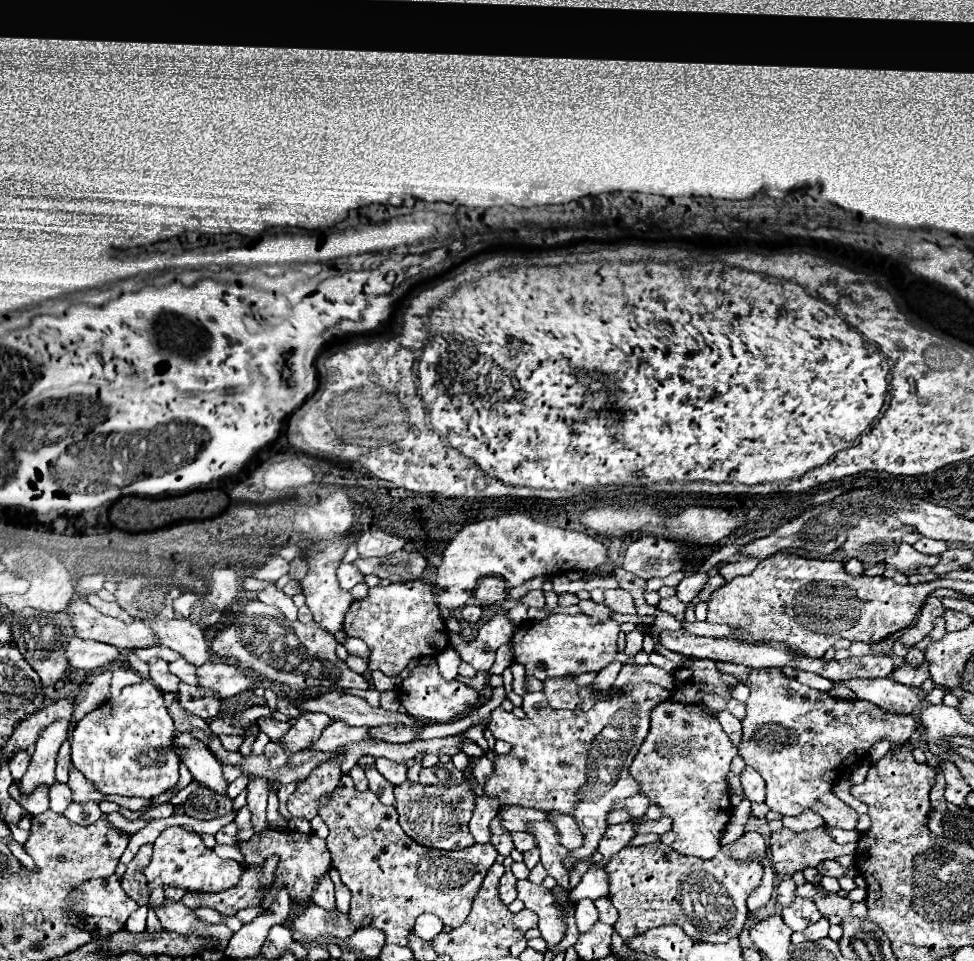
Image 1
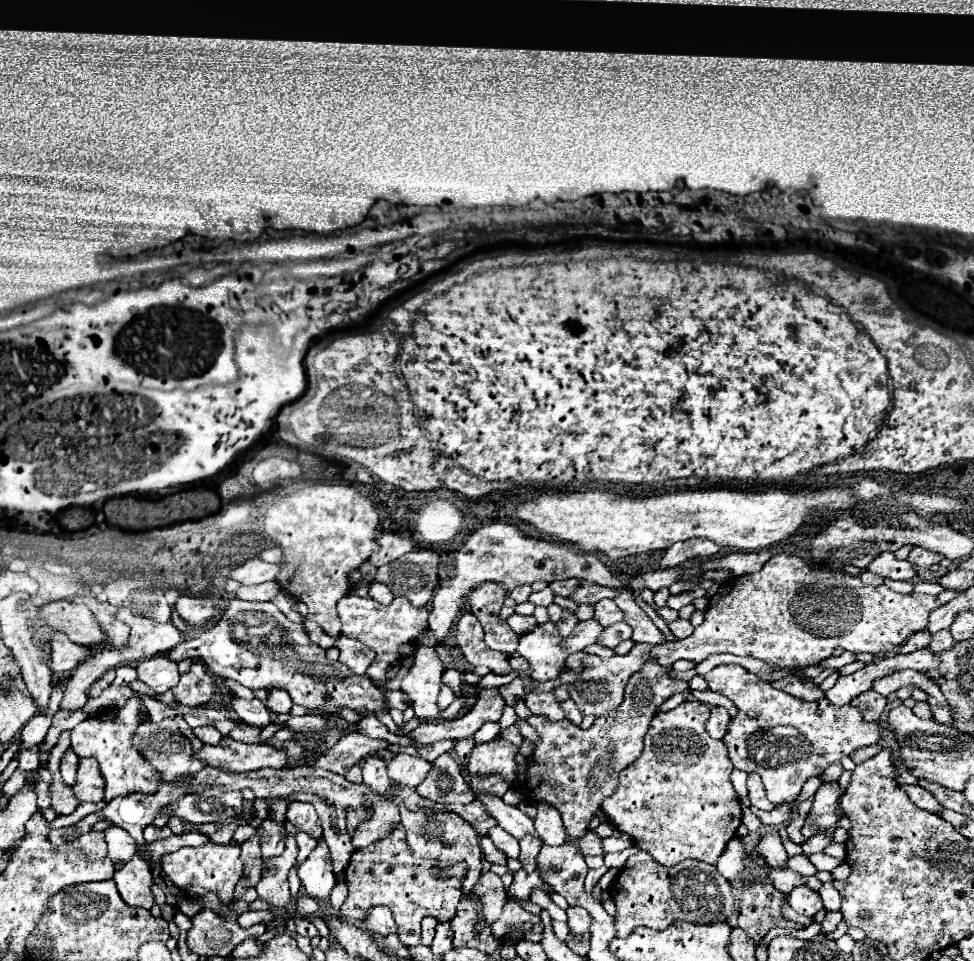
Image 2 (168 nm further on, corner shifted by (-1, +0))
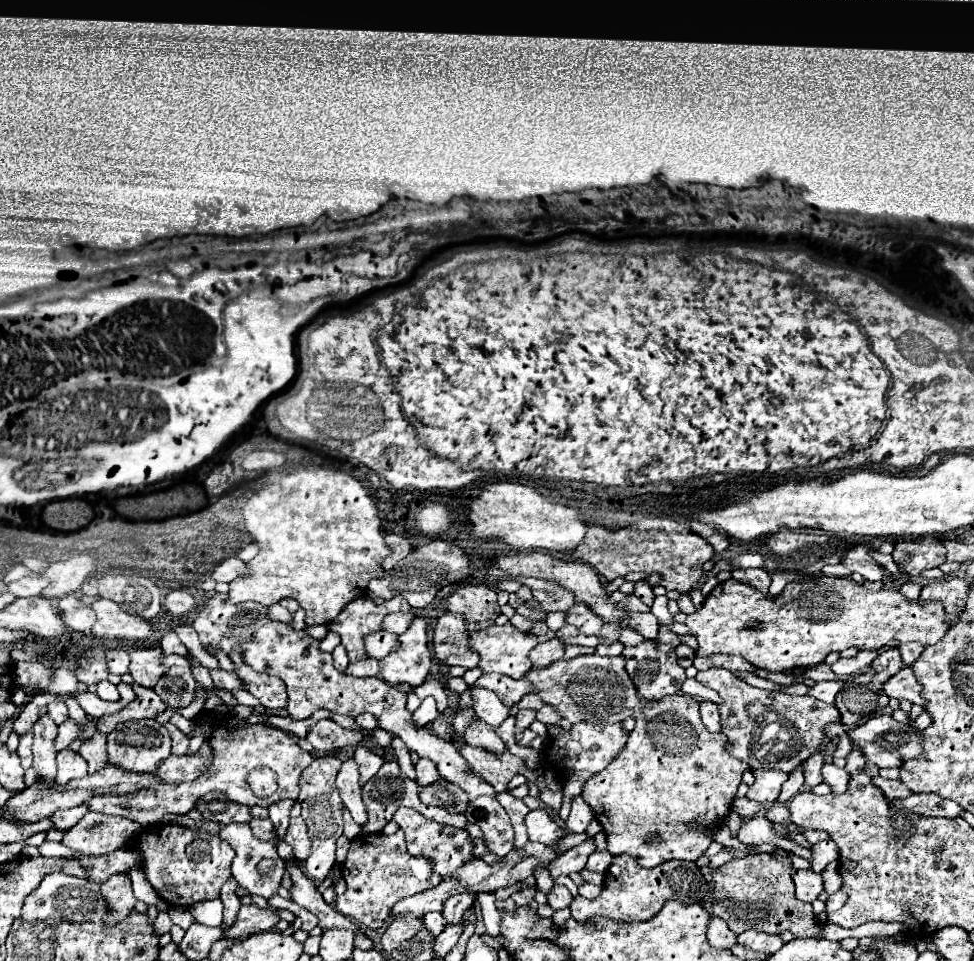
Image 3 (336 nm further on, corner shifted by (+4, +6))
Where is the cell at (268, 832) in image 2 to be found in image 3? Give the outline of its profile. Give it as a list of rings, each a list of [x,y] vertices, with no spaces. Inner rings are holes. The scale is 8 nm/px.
[[[283,800],[283,802],[275,802],[275,804],[269,806],[269,820],[271,820],[273,826],[275,826],[275,832],[277,832],[279,842],[285,840],[291,806],[293,806],[293,800]]]

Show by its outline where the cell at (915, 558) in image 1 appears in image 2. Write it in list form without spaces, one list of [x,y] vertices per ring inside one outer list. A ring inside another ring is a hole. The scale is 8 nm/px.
[[[882,552],[880,556],[876,556],[866,570],[888,580],[912,580],[916,576],[912,564],[908,564],[906,560],[896,560],[892,552]]]

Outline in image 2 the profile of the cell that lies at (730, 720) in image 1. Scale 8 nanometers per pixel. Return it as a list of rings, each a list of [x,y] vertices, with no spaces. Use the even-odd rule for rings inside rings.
[[[714,706],[714,708],[710,710],[710,718],[708,718],[708,722],[706,722],[708,734],[710,734],[712,738],[716,738],[716,740],[724,738],[724,732],[726,732],[726,728],[728,728],[728,720],[730,720],[728,712],[726,712],[724,708]]]

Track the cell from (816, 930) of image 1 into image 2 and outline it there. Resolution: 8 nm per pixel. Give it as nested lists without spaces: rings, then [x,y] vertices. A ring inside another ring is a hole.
[[[828,912],[822,920],[822,932],[832,932],[836,930],[836,926],[842,922],[842,914],[840,912]]]

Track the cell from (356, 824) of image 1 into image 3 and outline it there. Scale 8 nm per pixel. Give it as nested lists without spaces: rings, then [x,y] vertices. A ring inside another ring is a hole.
[[[401,830],[391,836],[379,832],[351,840],[351,848],[347,852],[345,864],[341,866],[341,874],[347,882],[347,892],[335,898],[335,908],[367,928],[381,928],[397,900],[441,884],[439,874],[425,872],[425,860],[415,858],[405,850],[405,838]]]

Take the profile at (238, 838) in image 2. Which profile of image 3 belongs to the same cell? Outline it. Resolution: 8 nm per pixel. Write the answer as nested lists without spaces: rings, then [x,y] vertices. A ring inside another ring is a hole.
[[[229,824],[221,832],[221,838],[227,840],[237,854],[231,864],[231,870],[239,886],[243,886],[249,894],[259,894],[263,898],[271,898],[273,894],[277,894],[281,886],[281,876],[285,872],[285,862],[277,854],[277,846],[271,846],[271,842],[259,842],[259,838],[251,834],[249,824]],[[253,868],[255,868],[255,874],[253,874]]]

